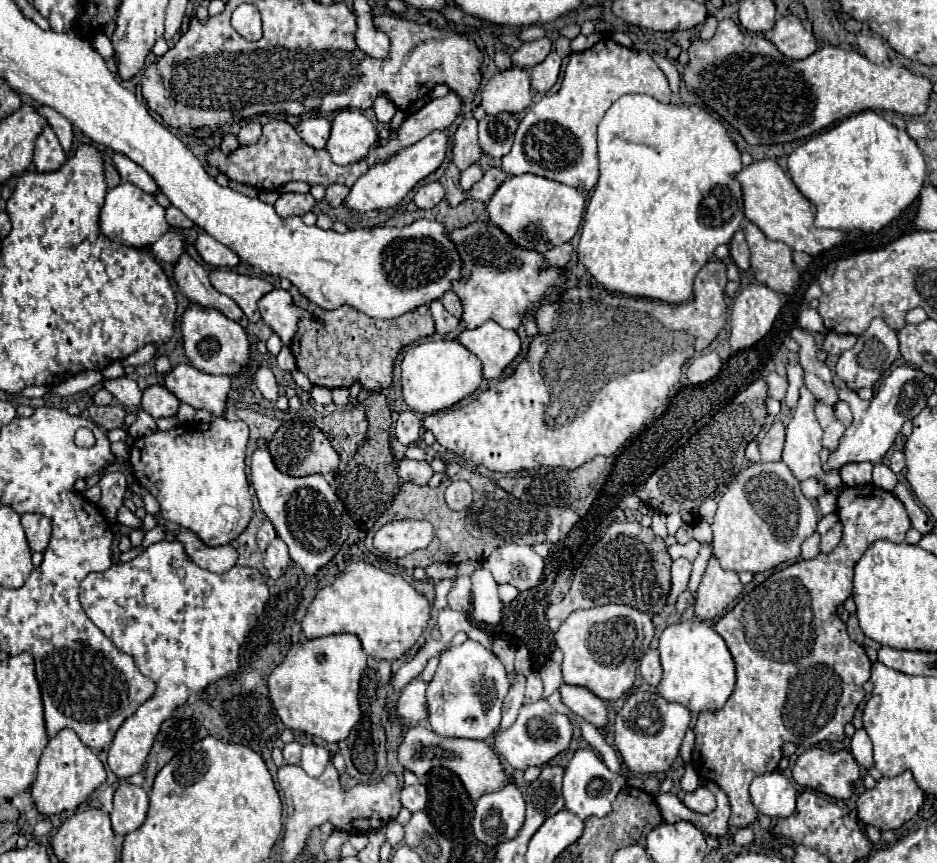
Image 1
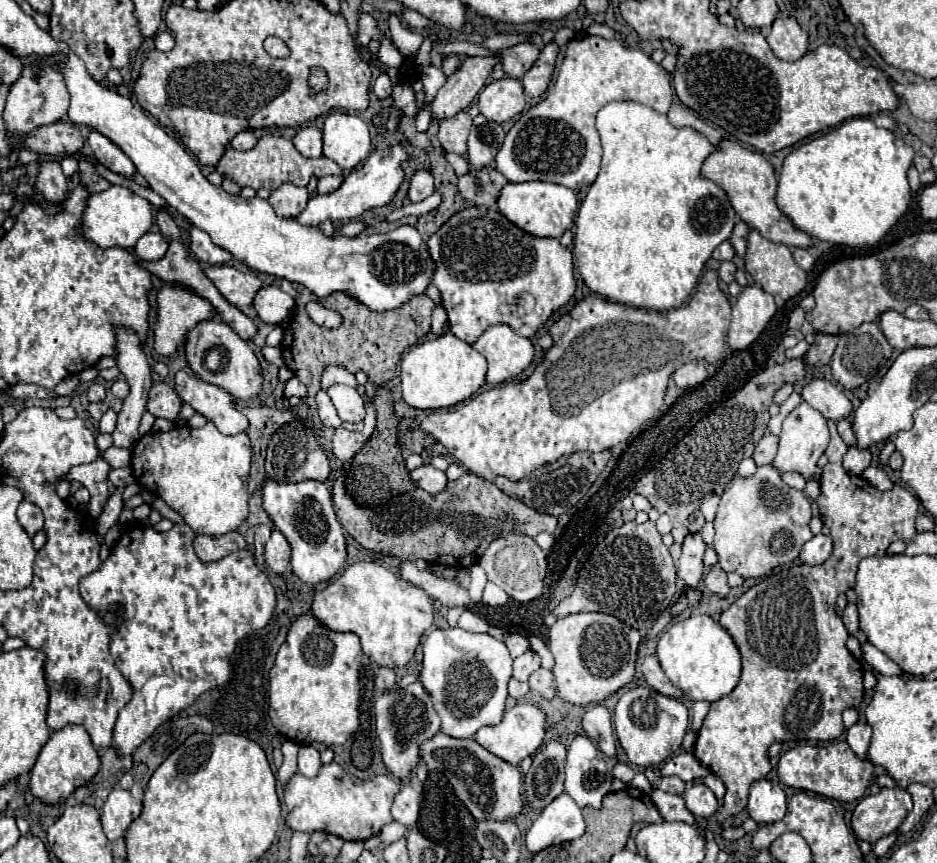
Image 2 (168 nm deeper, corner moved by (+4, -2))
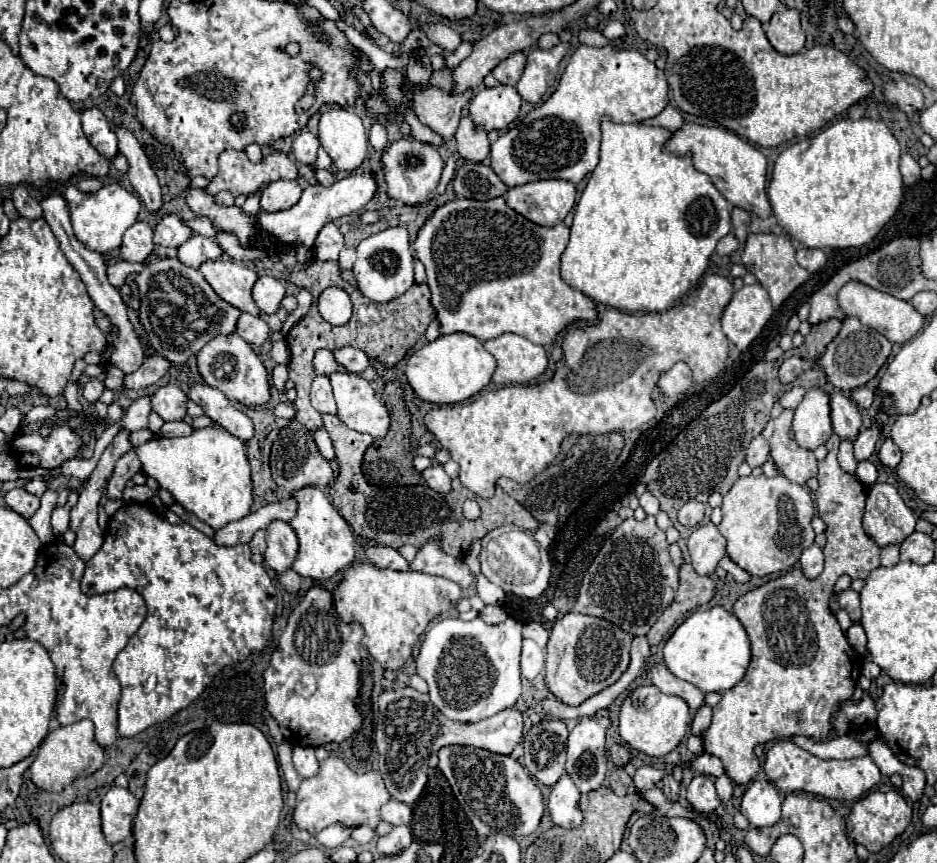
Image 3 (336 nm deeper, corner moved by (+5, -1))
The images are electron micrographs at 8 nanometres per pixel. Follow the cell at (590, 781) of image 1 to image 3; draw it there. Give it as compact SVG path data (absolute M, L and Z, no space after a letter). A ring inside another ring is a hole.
M602 709L594 717L582 717L578 721L578 725L568 735L566 773L570 775L570 779L574 781L574 785L578 787L580 793L590 793L604 783L604 777L608 771L608 759L606 759L606 729L608 729L608 725L610 725L608 713Z

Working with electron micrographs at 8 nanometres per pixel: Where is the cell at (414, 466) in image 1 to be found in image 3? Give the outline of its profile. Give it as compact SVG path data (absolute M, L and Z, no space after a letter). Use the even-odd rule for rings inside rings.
M434 463L432 467L428 467L428 469L422 471L422 477L424 477L424 481L426 481L426 485L430 489L434 489L438 493L448 493L448 489L450 489L450 477L442 469L442 465Z

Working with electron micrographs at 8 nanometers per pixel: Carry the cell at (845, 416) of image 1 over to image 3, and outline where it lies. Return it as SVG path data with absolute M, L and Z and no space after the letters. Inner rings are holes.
M844 439L844 441L840 443L838 461L840 461L840 467L842 467L846 473L854 473L854 471L856 471L858 461L854 459L854 453L852 453L852 441L850 441L850 439Z

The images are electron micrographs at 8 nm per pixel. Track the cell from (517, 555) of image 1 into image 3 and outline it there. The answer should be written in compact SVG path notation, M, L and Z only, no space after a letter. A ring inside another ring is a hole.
M516 525L498 527L490 531L480 543L482 543L482 553L480 553L482 575L488 581L502 587L506 593L518 595L522 599L536 599L548 587L552 563L548 551L538 545L532 531L524 531Z

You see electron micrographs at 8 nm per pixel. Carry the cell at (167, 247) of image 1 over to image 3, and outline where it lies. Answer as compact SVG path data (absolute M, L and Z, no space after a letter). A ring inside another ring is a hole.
M138 221L124 233L124 241L120 247L120 255L124 261L144 261L154 249L154 229L148 223Z

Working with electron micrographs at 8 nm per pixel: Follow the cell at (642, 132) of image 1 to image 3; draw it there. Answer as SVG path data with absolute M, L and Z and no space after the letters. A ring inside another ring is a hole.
M608 115L602 117L600 121L600 129L602 129L602 157L598 167L592 171L590 181L576 205L574 211L574 223L570 227L570 243L566 247L566 251L562 253L562 267L560 273L564 277L564 281L568 281L568 285L572 285L574 289L580 289L586 297L606 305L606 307L614 307L614 309L626 309L626 311L640 311L640 309L650 309L650 311L666 311L670 309L676 301L680 301L696 283L698 279L704 275L710 255L716 249L716 243L730 233L730 213L732 213L732 205L722 197L722 193L712 185L712 181L708 179L708 175L700 173L694 169L692 163L692 155L672 155L664 149L666 141L670 141L674 137L674 131L664 129L664 127L654 127L654 125L644 125L644 123L614 123Z

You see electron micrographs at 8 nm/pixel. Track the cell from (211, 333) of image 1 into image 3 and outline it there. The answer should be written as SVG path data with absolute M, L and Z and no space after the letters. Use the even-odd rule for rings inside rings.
M218 335L208 341L196 353L196 365L206 385L220 389L228 399L238 401L242 405L264 405L270 399L270 381L268 373L260 361L260 357L252 351L252 347L238 335Z

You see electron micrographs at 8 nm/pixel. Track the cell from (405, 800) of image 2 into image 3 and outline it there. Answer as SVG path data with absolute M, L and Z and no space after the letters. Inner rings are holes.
M390 799L384 807L382 807L382 819L392 823L392 825L408 825L410 819L412 819L412 809L410 805L402 803L402 801L396 801L396 799Z

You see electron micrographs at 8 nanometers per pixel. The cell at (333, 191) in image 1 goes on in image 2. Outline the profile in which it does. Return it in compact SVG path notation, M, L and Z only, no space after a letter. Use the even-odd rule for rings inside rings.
M325 176L325 178L319 178L319 182L317 182L317 192L319 192L319 194L335 192L335 190L341 186L341 182L343 182L341 176Z

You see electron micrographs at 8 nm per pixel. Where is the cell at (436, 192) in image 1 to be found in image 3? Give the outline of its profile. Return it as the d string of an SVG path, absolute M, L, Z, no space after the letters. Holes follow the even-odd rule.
M400 139L388 145L388 149L382 155L382 161L386 165L386 183L388 183L388 195L392 199L402 201L404 205L422 205L428 201L430 193L436 189L440 181L440 173L444 167L442 157L438 155L436 147L416 141L416 139Z

